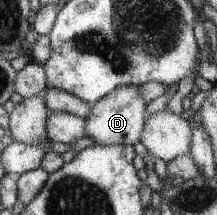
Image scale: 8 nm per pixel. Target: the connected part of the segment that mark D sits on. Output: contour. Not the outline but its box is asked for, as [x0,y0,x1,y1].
[86,86,148,146]

